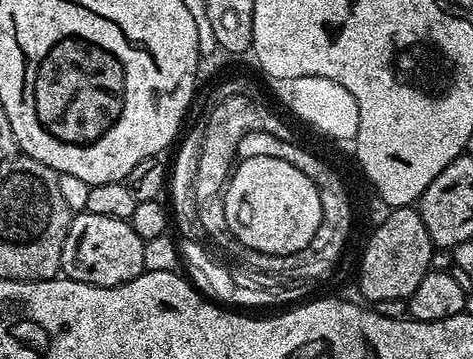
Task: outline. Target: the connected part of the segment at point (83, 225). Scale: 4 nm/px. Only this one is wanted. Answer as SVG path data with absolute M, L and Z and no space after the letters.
M85 210L70 220L70 228L64 237L61 274L68 279L84 281L97 287L115 287L132 281L146 270L144 265L144 240L132 229L129 221L116 217L102 217L100 213Z

